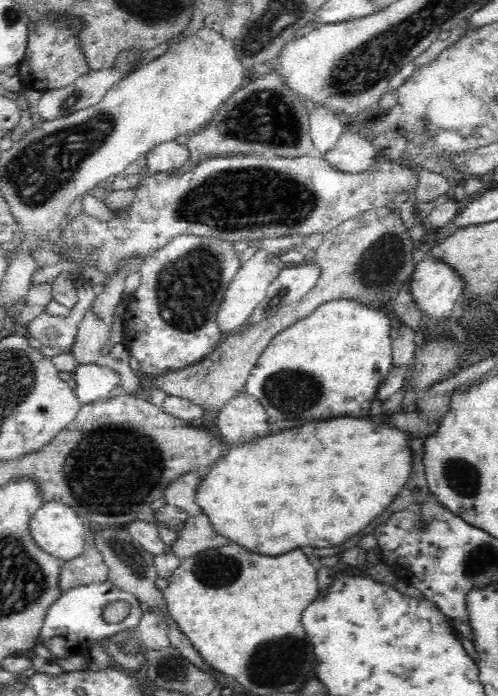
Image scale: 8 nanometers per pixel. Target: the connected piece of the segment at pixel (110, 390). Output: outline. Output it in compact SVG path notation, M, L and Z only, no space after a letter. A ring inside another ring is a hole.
M96 363L80 364L73 376L76 382L76 396L83 405L96 402L98 399L107 399L120 392L118 384L122 377L108 366L98 366Z

